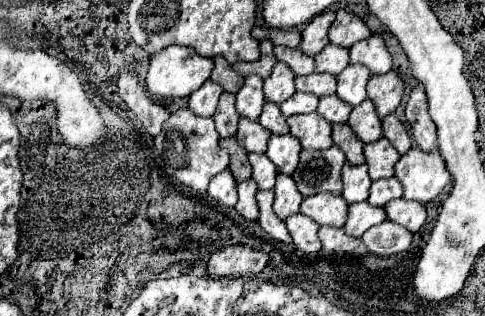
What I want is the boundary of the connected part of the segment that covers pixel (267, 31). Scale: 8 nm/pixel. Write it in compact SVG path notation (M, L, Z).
M255 28L253 36L261 40L271 40L273 44L281 44L287 48L297 48L301 42L299 30L277 30L277 28Z

